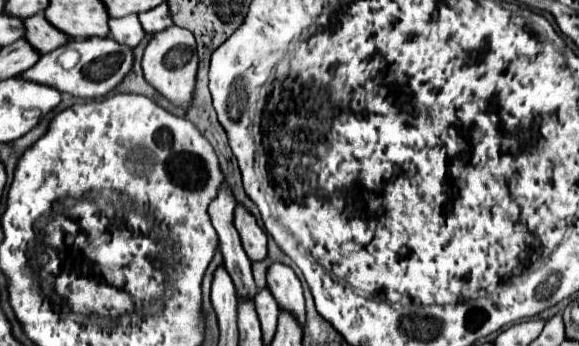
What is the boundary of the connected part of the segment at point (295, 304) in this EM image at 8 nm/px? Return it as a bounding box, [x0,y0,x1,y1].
[267,262,305,322]

